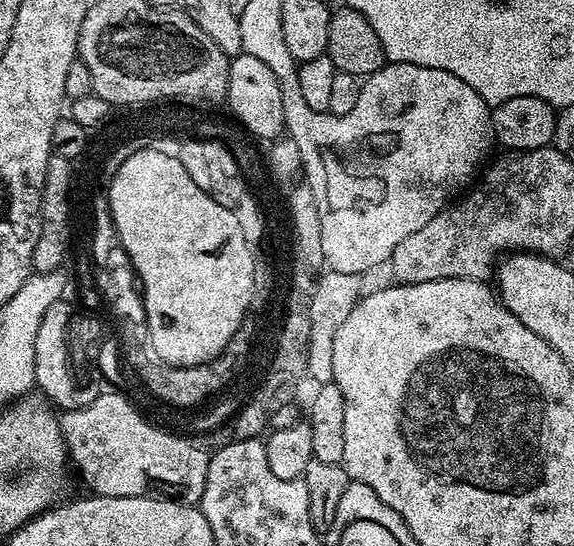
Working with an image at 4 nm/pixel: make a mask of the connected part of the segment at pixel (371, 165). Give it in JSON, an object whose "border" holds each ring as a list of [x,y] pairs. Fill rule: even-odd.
{"border":[[[398,61],[386,63],[382,69],[375,71],[362,84],[359,100],[355,103],[355,111],[347,115],[335,115],[328,111],[317,113],[311,107],[307,107],[307,103],[303,100],[303,91],[299,91],[299,77],[293,77],[293,69],[281,69],[279,95],[283,95],[284,132],[299,147],[303,179],[309,185],[315,203],[318,205],[319,220],[322,224],[323,247],[321,250],[325,257],[324,264],[330,270],[347,275],[366,275],[365,273],[371,272],[372,269],[379,268],[384,261],[386,264],[393,256],[393,249],[399,247],[399,243],[403,243],[407,235],[415,235],[415,231],[427,227],[427,223],[431,223],[431,219],[435,219],[435,215],[439,215],[442,209],[446,208],[474,180],[475,174],[482,168],[481,160],[488,155],[489,148],[494,148],[495,145],[493,114],[490,106],[486,105],[479,95],[475,95],[475,91],[471,91],[471,87],[463,83],[463,79],[451,75],[451,71],[439,71],[435,67],[419,67]]]}

